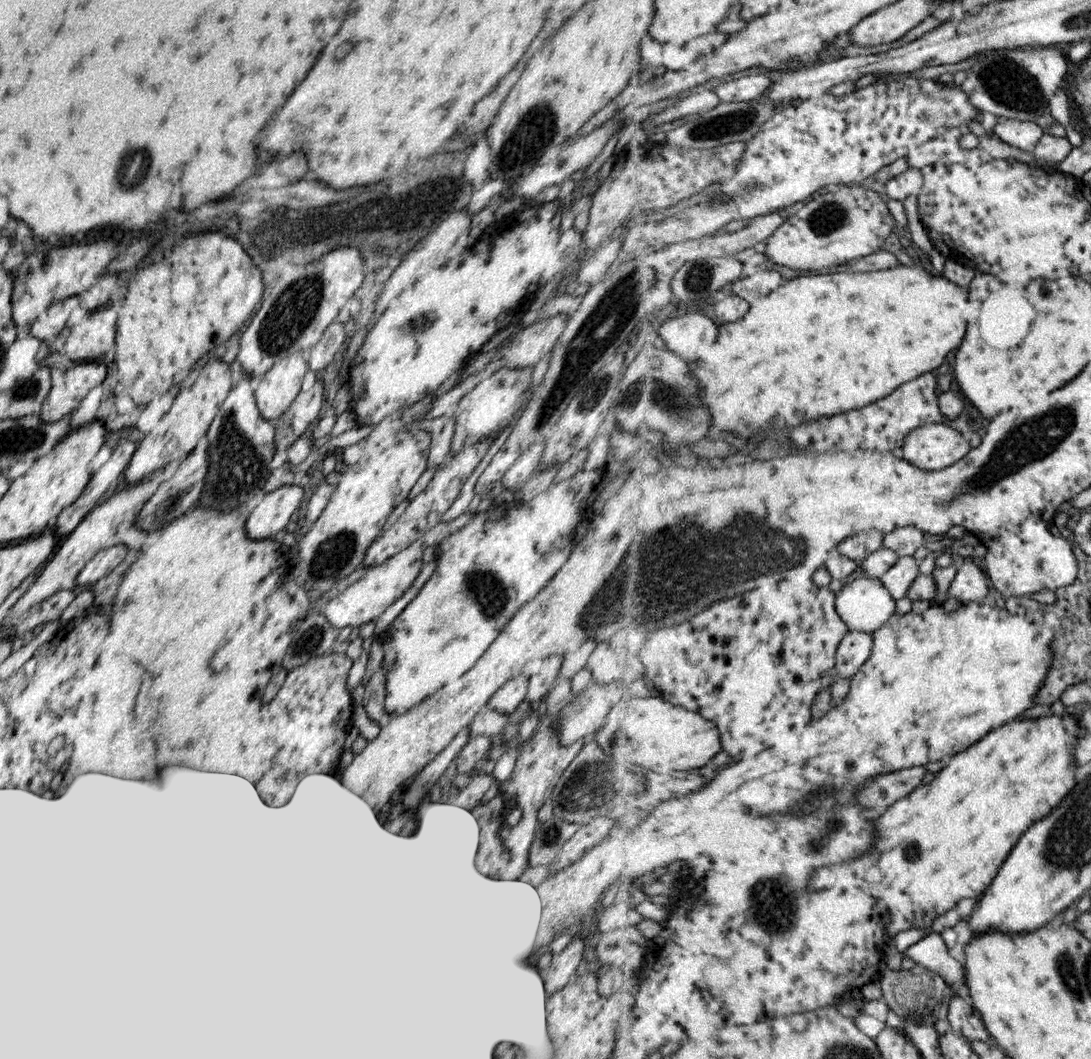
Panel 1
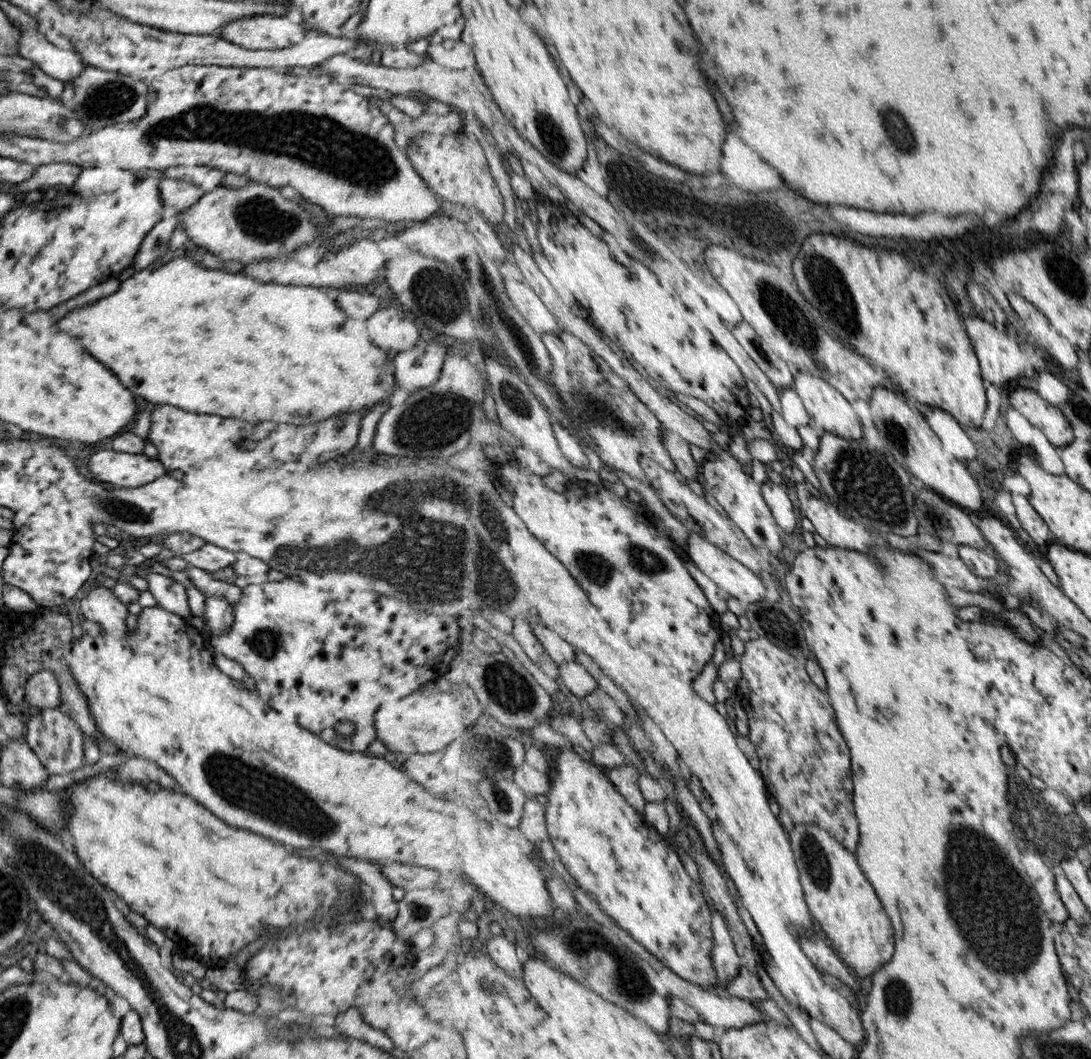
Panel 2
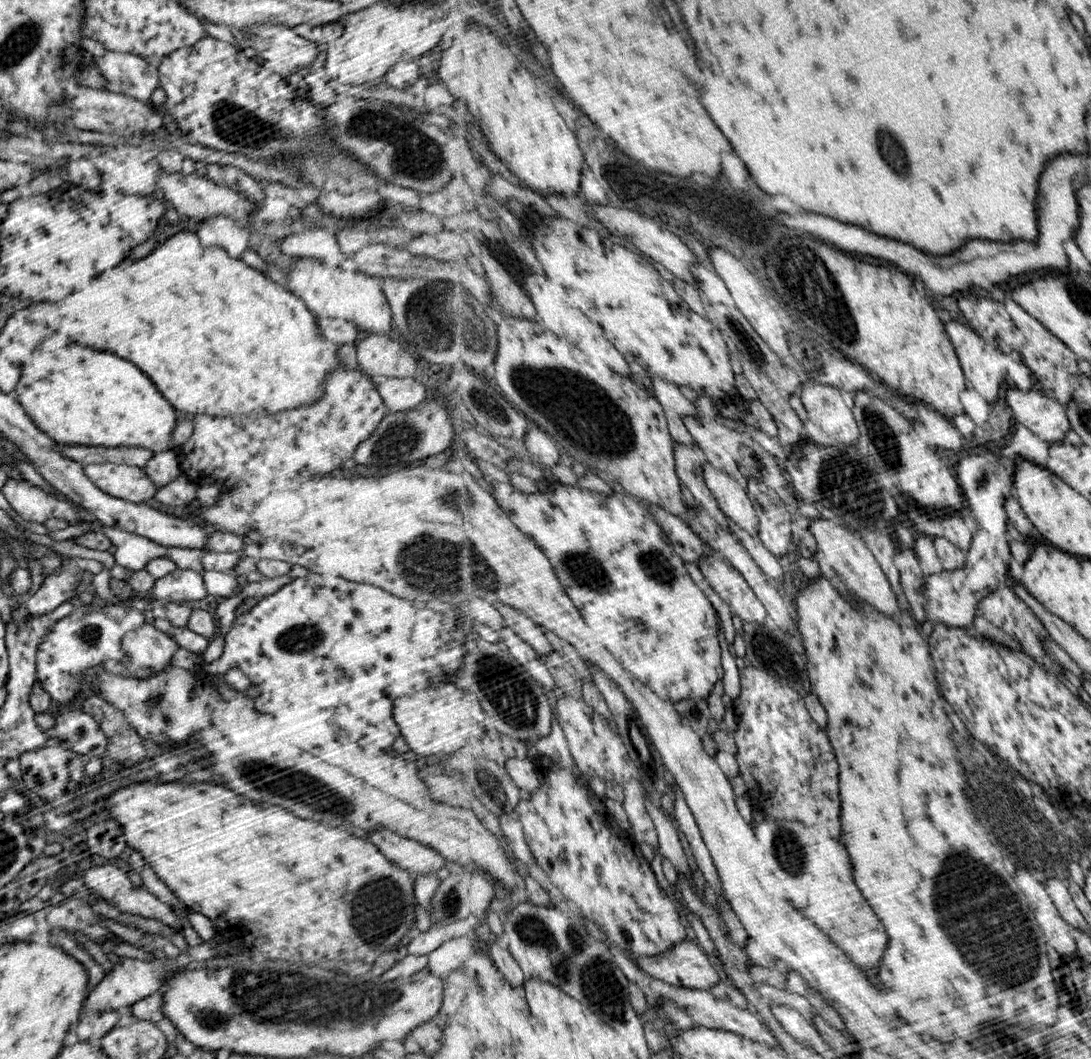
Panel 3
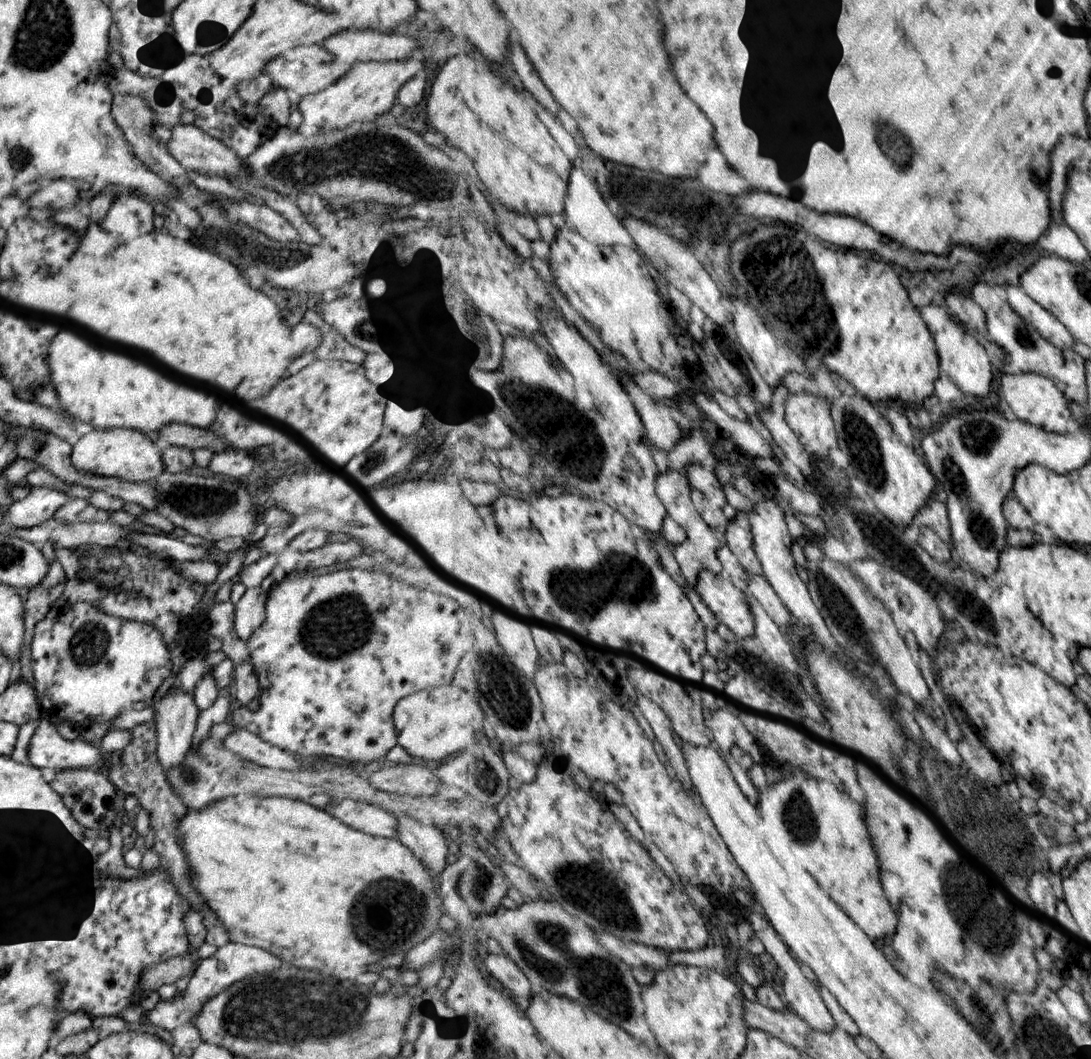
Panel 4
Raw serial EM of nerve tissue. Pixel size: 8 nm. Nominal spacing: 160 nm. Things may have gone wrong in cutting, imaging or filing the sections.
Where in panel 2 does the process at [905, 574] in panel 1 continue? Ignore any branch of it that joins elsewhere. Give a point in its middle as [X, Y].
[168, 593]

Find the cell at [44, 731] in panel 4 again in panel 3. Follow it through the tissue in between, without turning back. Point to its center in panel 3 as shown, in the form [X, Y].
[16, 732]

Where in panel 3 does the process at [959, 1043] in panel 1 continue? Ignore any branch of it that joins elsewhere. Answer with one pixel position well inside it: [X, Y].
[137, 1047]

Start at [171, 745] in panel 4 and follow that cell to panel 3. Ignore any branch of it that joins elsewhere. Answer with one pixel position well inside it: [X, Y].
[146, 644]

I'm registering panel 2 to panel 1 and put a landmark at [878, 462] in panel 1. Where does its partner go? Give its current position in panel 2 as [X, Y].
[200, 477]

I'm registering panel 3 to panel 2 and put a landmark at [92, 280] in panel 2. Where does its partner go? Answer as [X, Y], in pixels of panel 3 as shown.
[107, 273]

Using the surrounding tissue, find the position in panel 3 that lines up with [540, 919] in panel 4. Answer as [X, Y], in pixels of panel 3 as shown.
[530, 920]

